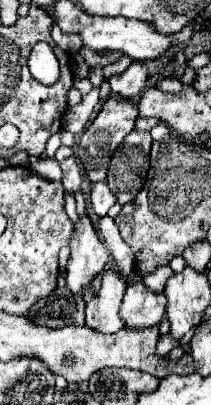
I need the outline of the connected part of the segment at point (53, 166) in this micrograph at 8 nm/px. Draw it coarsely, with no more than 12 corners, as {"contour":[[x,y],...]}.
{"contour":[[54,158],[38,160],[32,172],[46,180],[62,180],[62,170]]}

